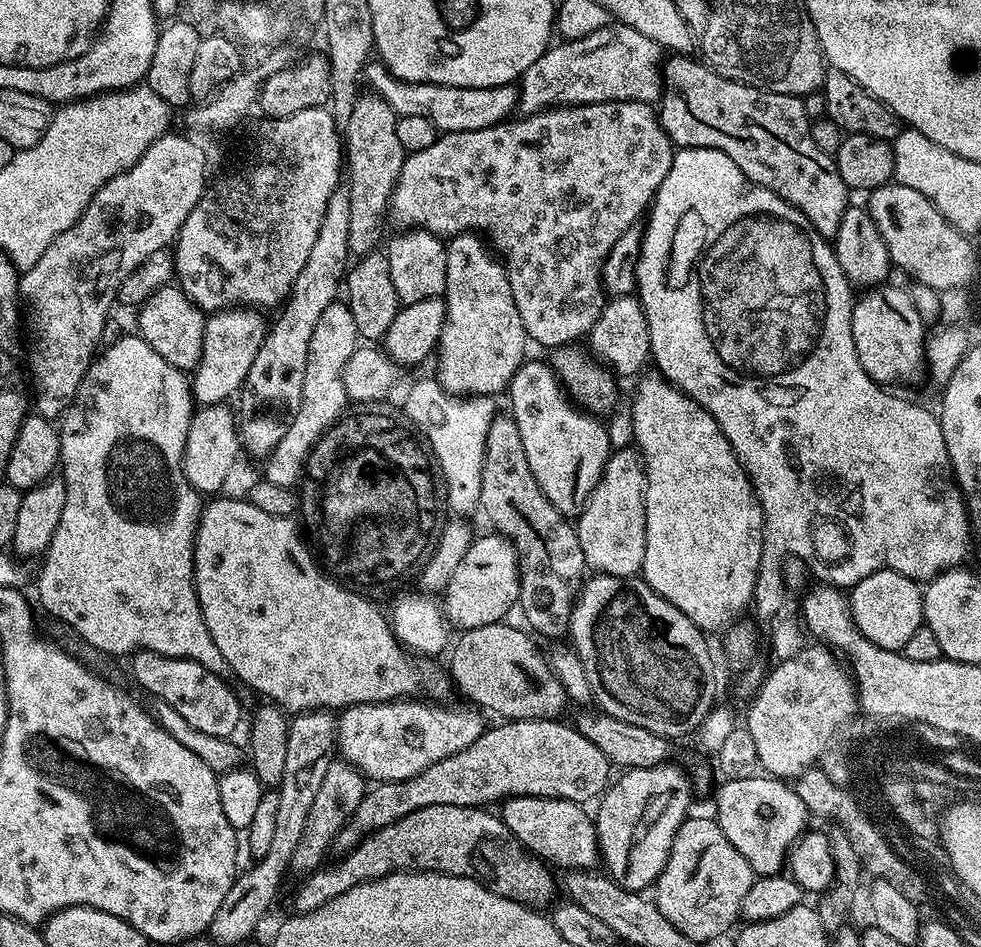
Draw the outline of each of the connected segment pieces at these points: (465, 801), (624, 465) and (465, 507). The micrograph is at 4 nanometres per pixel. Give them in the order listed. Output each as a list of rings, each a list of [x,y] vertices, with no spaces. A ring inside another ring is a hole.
[[[504,720],[500,722],[497,728],[492,726],[485,727],[484,732],[478,738],[478,742],[474,742],[470,746],[466,746],[466,750],[462,750],[458,754],[454,754],[450,758],[442,758],[442,762],[434,762],[426,770],[422,770],[417,776],[411,776],[405,780],[389,780],[387,782],[377,783],[375,786],[369,787],[364,793],[362,802],[358,802],[358,808],[354,810],[354,814],[342,826],[340,833],[336,835],[334,843],[337,853],[343,854],[349,852],[350,849],[356,847],[361,840],[370,832],[376,832],[382,826],[386,826],[390,822],[394,822],[398,818],[402,818],[406,814],[414,814],[414,810],[422,810],[426,806],[462,806],[463,808],[479,808],[481,806],[492,806],[497,802],[503,802],[509,796],[545,796],[546,798],[558,798],[559,800],[575,800],[577,802],[588,802],[593,798],[599,797],[601,793],[609,787],[610,779],[608,780],[608,771],[610,765],[606,754],[602,754],[602,750],[598,750],[598,746],[594,746],[594,742],[590,742],[590,738],[586,738],[575,728],[571,723],[560,724],[556,720]]]
[[[632,446],[615,449],[606,462],[598,486],[594,486],[574,524],[578,542],[582,542],[585,565],[593,573],[635,577],[643,569],[646,554],[645,487],[643,456]]]
[[[439,379],[420,380],[404,396],[403,415],[407,416],[413,424],[417,425],[428,442],[434,455],[435,463],[442,473],[442,484],[447,492],[448,500],[453,508],[453,513],[468,514],[464,512],[476,512],[480,502],[480,487],[482,486],[482,462],[486,450],[486,438],[492,425],[493,416],[497,415],[496,400],[490,396],[470,396],[461,398],[445,392]]]

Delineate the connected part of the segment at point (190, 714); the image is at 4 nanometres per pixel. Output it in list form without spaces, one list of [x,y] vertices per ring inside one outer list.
[[[143,650],[135,653],[131,660],[133,678],[152,695],[150,697],[168,703],[194,730],[225,738],[233,735],[231,732],[240,724],[240,702],[224,676],[206,670],[206,666],[198,666],[193,660]]]

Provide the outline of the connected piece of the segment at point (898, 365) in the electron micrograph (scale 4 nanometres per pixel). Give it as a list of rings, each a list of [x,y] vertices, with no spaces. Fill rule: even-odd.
[[[892,282],[885,283],[883,286],[873,286],[867,290],[861,291],[859,295],[855,297],[852,306],[852,333],[854,334],[854,350],[858,354],[858,362],[860,368],[866,370],[866,374],[871,380],[875,380],[877,384],[881,386],[892,386],[888,384],[904,384],[907,380],[915,378],[919,372],[923,373],[926,368],[926,325],[922,318],[918,316],[918,311],[915,310],[911,304],[910,294],[903,287],[895,288]]]

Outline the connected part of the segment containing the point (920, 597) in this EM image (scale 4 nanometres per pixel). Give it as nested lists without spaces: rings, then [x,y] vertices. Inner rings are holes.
[[[879,568],[874,574],[862,578],[847,593],[848,613],[852,615],[852,621],[858,626],[860,633],[874,646],[878,646],[887,652],[900,652],[906,642],[924,624],[924,594],[921,585],[917,581],[906,578],[906,574],[898,574],[894,570]]]

